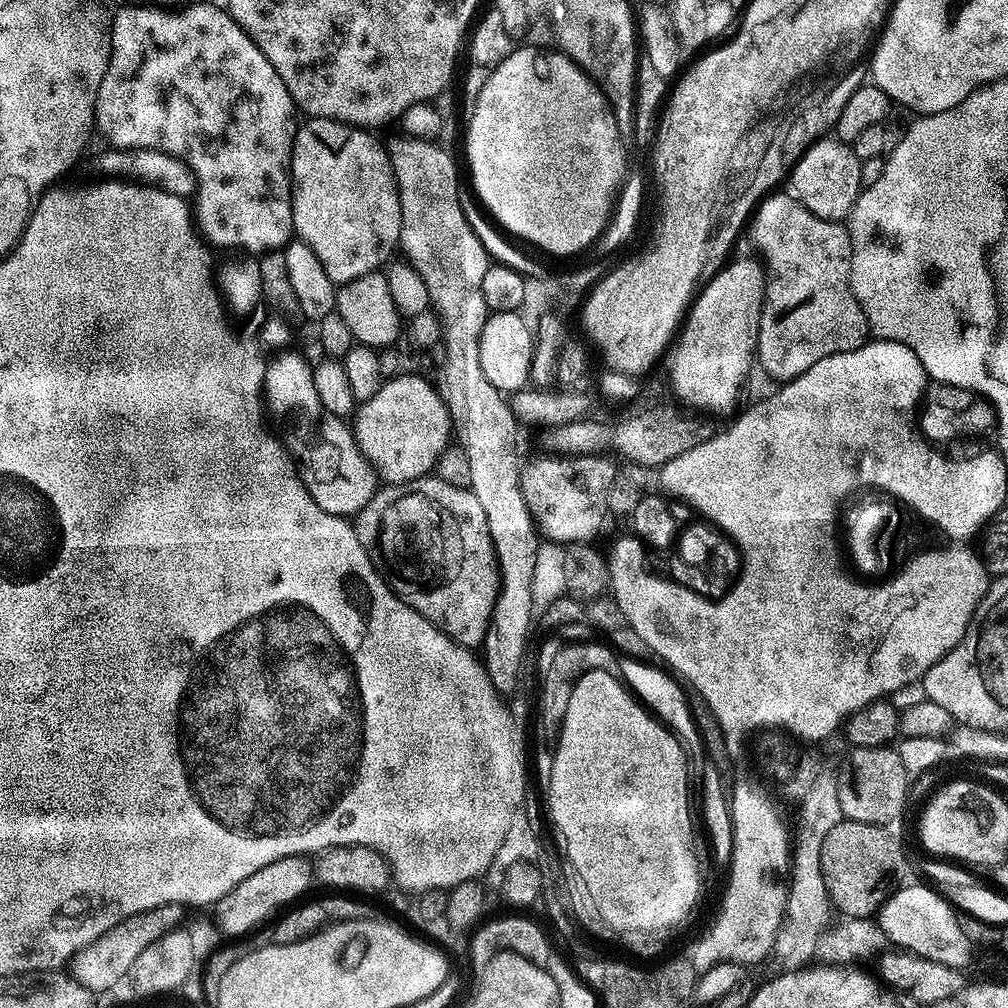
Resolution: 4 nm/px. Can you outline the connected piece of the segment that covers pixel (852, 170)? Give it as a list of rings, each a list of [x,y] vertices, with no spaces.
[[[820,138],[805,150],[791,169],[791,191],[806,206],[806,210],[818,214],[818,218],[844,222],[862,191],[860,168],[862,161],[854,154],[851,143],[835,138]]]

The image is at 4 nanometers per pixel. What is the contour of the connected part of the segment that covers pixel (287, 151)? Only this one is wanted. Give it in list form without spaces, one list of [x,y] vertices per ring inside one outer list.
[[[192,4],[181,7],[179,10],[169,10],[166,8],[157,8],[149,6],[149,8],[124,8],[120,13],[112,16],[112,53],[110,54],[110,62],[106,66],[106,74],[102,78],[102,86],[98,86],[98,98],[96,99],[96,128],[105,136],[106,139],[120,150],[133,150],[135,148],[157,148],[160,152],[169,152],[171,156],[184,160],[194,170],[198,189],[194,194],[194,219],[209,245],[220,248],[245,248],[248,254],[263,254],[265,252],[275,252],[283,249],[288,241],[293,239],[294,229],[292,226],[292,177],[290,169],[292,167],[292,138],[294,135],[294,123],[292,124],[292,110],[294,112],[294,103],[291,93],[288,92],[286,82],[278,74],[278,70],[274,68],[272,63],[268,61],[266,54],[256,45],[255,39],[249,33],[245,32],[244,25],[237,22],[232,17],[231,12],[220,8],[216,4]]]

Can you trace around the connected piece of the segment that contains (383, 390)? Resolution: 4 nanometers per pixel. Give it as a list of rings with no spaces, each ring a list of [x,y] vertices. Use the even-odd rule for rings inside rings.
[[[399,374],[385,379],[374,398],[363,401],[354,413],[356,441],[385,485],[405,484],[429,475],[450,447],[454,423],[441,389],[424,376]]]

